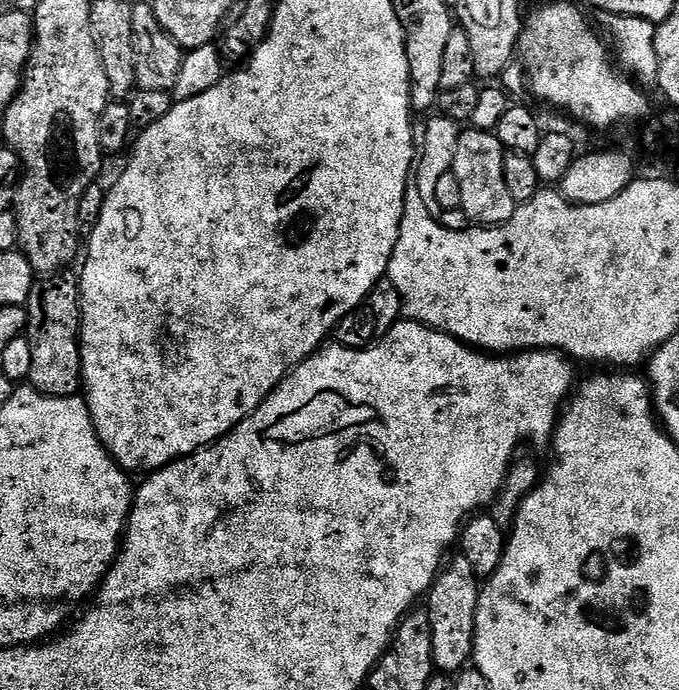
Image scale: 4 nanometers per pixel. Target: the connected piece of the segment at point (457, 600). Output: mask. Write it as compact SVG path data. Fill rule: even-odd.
M459 554L453 556L453 560L451 557L441 567L426 597L426 611L434 638L432 663L435 671L440 674L459 674L469 667L474 646L478 598L482 587L481 577L474 574L470 562L466 562L466 558Z

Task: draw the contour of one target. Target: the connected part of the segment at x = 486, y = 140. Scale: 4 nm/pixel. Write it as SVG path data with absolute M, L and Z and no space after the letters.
M474 127L461 131L458 150L455 151L451 172L458 178L462 189L462 206L459 211L469 216L476 226L503 226L517 210L517 202L506 187L502 142L491 132L480 132Z

